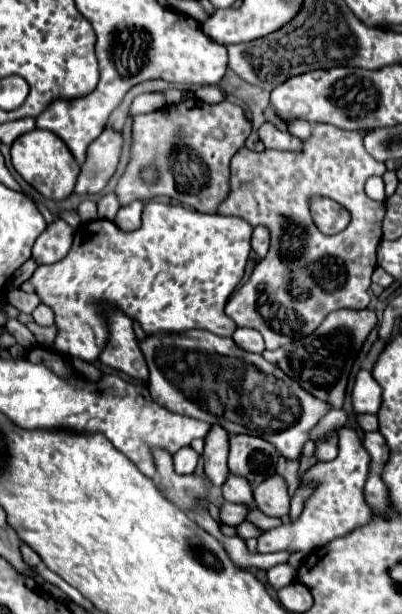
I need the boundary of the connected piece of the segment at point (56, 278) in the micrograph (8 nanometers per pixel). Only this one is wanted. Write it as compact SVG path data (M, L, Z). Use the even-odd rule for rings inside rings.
M147 203L141 217L141 227L123 231L109 219L81 223L75 231L75 241L65 259L53 265L39 265L29 283L35 287L39 299L55 313L57 337L55 349L75 359L95 363L109 341L109 325L103 315L105 305L115 305L127 317L137 321L147 335L155 333L185 333L191 329L205 329L219 337L231 337L237 325L225 315L227 297L233 293L243 277L249 259L249 239L253 227L241 217L209 215L191 211L183 205Z

